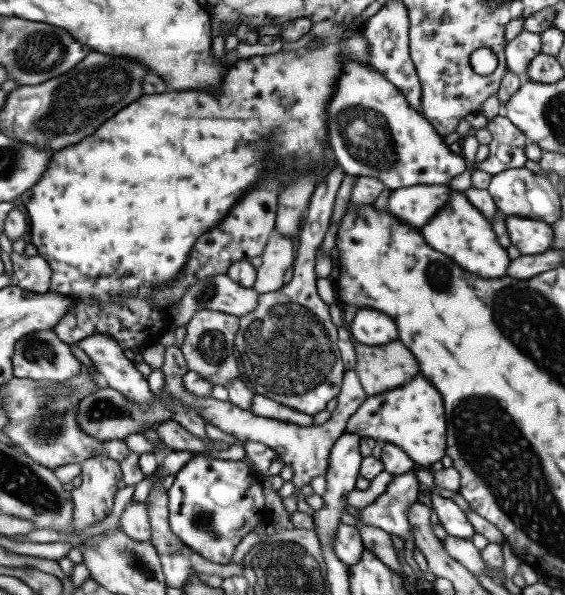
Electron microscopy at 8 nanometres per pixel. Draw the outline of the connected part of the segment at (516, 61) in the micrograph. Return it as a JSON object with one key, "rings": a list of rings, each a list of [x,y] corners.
{"rings":[[[521,30],[511,42],[505,44],[507,70],[517,74],[523,82],[527,80],[527,68],[533,58],[541,54],[541,34]]]}

